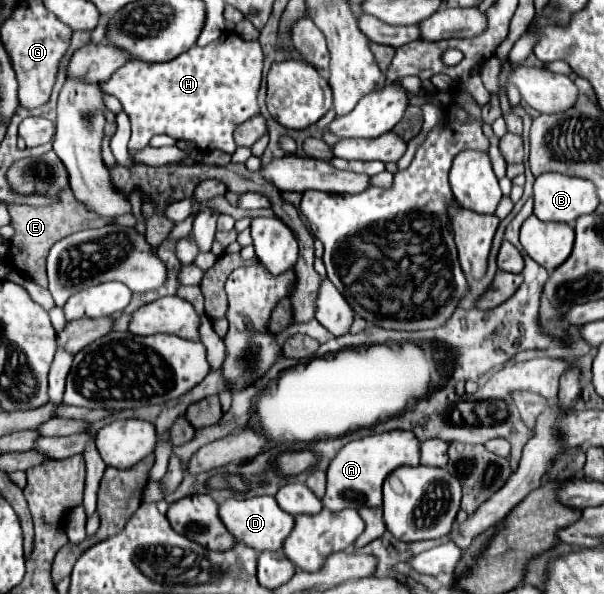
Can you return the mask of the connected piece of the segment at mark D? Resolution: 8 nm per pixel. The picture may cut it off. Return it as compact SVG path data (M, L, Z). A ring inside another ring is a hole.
M251 497L251 499L227 499L219 505L219 517L225 527L245 545L253 547L255 551L281 551L287 535L293 529L293 517L283 511L275 497Z

